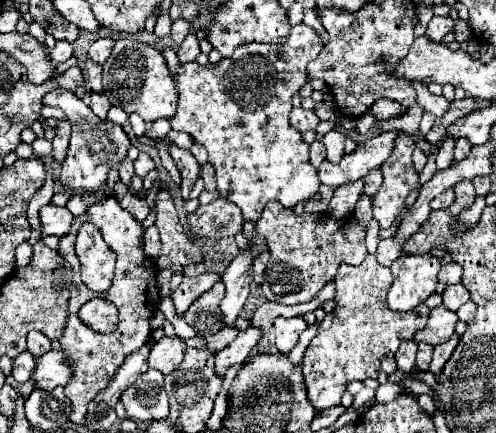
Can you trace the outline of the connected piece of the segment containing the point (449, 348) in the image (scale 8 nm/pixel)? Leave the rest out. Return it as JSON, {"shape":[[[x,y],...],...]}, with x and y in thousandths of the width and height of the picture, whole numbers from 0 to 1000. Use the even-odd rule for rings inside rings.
{"shape":[[[913,771],[913,776],[905,781],[905,790],[897,790],[897,794],[889,794],[889,799],[877,799],[877,808],[873,808],[873,831],[869,831],[869,850],[865,850],[877,868],[889,864],[889,850],[893,850],[897,836],[909,827],[909,818],[913,818],[921,790],[925,790],[925,771]]]}

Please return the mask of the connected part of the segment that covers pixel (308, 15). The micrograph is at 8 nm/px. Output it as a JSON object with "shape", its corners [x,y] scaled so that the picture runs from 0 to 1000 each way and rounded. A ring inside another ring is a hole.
{"shape":[[[615,21],[611,53],[627,60],[647,83],[647,92],[653,90],[659,97],[661,81],[651,65],[645,46],[639,42],[639,30],[633,21]]]}

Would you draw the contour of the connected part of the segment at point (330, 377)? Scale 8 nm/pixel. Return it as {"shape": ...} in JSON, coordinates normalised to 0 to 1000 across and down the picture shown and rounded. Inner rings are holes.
{"shape":[[[744,587],[728,614],[683,614],[683,633],[675,637],[679,707],[671,725],[659,725],[643,748],[643,771],[627,785],[611,827],[619,910],[639,947],[683,938],[704,882],[760,873],[768,831],[776,822],[796,822],[808,790],[833,785],[833,776],[857,758],[865,730],[865,711],[857,702],[845,702],[829,721],[784,716],[784,651],[788,624],[760,610],[760,596],[752,587]]]}

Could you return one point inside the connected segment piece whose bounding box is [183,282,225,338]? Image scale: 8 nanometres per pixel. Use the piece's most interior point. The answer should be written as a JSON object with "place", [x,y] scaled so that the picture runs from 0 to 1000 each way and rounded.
{"place":[411,727]}

